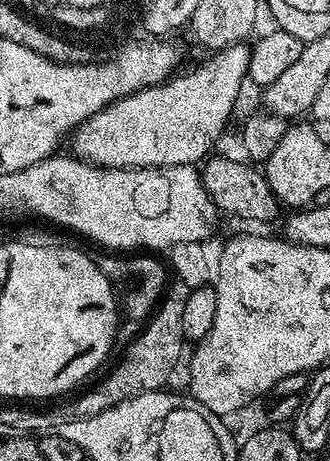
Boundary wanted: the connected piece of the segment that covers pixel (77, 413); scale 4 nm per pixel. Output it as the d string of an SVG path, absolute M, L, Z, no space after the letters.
M174 279L167 287L157 310L142 327L143 332L128 346L119 362L112 368L111 372L86 394L81 394L74 400L73 406L65 410L64 417L69 420L84 420L123 400L142 395L143 392L155 391L168 385L170 378L183 348L185 341L182 336L182 324L184 305L191 292L190 287Z

